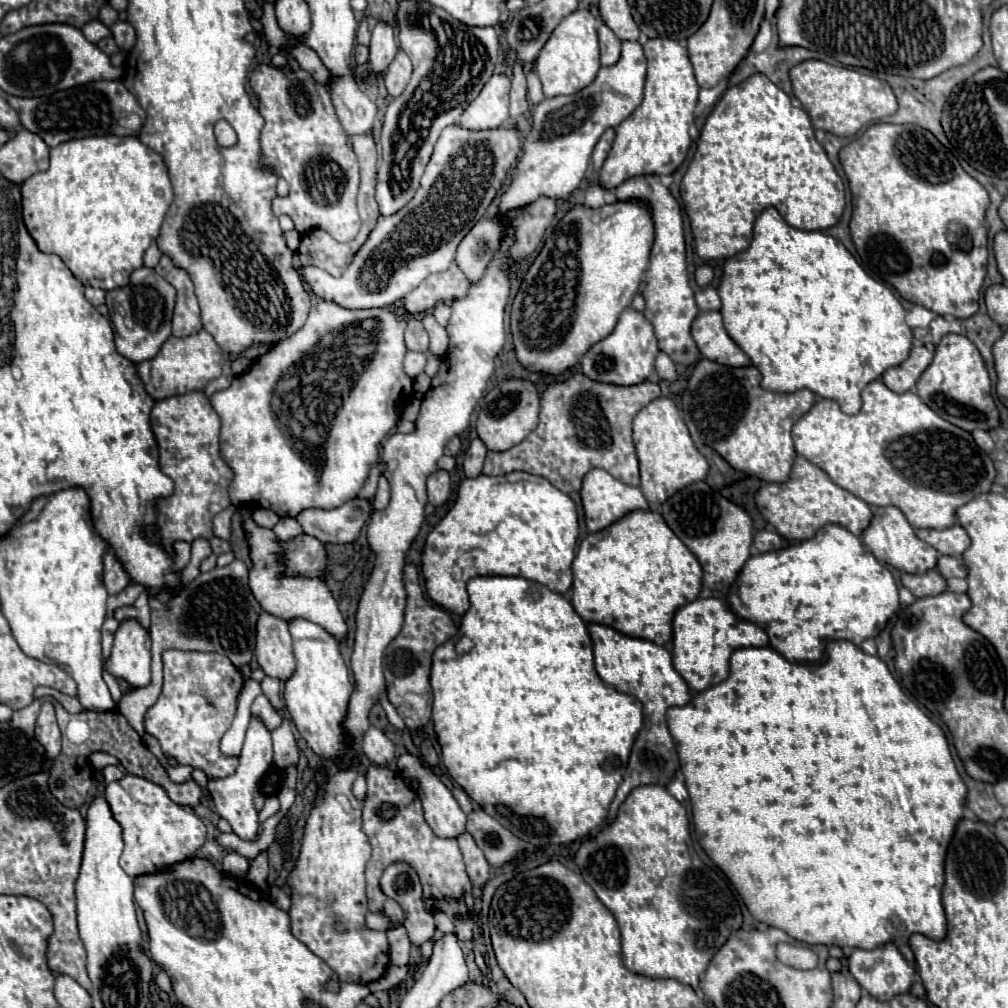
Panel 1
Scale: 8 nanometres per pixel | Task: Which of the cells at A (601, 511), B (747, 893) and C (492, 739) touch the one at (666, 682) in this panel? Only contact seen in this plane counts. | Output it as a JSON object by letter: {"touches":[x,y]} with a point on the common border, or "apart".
{"A":"apart","B":{"touches":[669,728]},"C":{"touches":[623,693]}}

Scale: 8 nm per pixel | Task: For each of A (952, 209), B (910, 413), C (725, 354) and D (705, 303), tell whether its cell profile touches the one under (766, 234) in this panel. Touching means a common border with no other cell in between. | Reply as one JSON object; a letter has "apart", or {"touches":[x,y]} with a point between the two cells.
{"A":{"touches":[874,277]},"B":{"touches":[860,398]},"C":{"touches":[733,339]},"D":{"touches":[719,297]}}

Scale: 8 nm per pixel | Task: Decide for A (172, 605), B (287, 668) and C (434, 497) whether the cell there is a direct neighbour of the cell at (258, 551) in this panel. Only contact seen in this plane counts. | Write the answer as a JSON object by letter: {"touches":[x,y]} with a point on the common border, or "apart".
{"A":{"touches":[251,590]},"B":{"touches":[274,615]},"C":"apart"}

